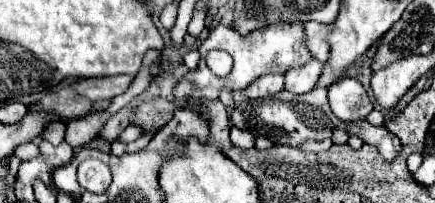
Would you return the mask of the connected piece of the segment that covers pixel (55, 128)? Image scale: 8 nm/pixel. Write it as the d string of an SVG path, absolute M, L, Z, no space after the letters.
M53 120L53 122L49 122L49 126L47 126L47 130L43 130L43 136L41 136L43 140L47 138L47 142L51 142L51 144L61 144L63 142L63 138L65 138L65 124L61 122L61 120Z

